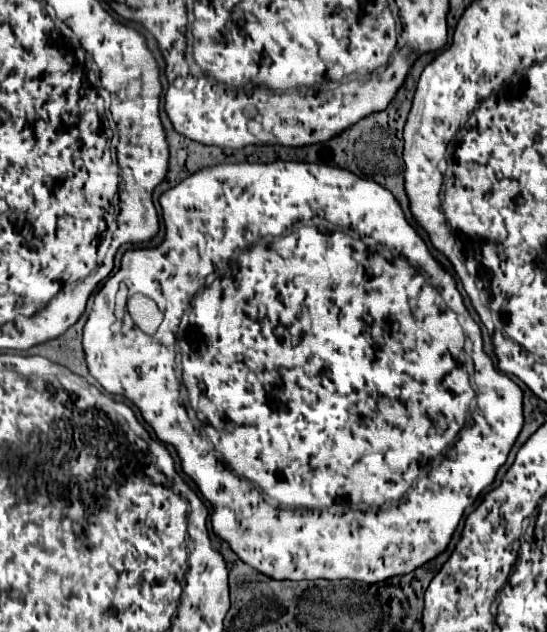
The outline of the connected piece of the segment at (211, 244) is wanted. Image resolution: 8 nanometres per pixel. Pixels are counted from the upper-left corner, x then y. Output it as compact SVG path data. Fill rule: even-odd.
M241 162L241 164L219 164L213 168L203 168L191 174L189 178L185 178L183 182L179 182L175 188L167 190L159 198L159 202L161 202L163 220L167 226L165 240L157 248L137 248L137 250L127 250L123 254L121 270L113 274L105 282L101 292L95 296L93 308L89 312L89 320L83 330L83 346L87 354L89 372L97 378L97 382L109 394L119 394L119 396L114 395L115 398L126 402L132 408L151 437L155 438L157 434L159 440L169 442L169 445L165 446L175 462L177 471L183 474L181 468L183 466L185 474L189 474L195 480L194 483L190 478L190 483L187 484L196 491L199 488L205 500L211 502L213 514L209 502L205 501L209 509L207 529L211 541L217 546L220 538L227 540L229 546L237 552L237 556L243 562L247 562L261 574L275 580L349 578L349 580L375 584L375 582L389 580L393 576L413 572L415 568L423 566L425 562L441 554L447 548L465 508L477 500L477 496L495 480L497 470L505 464L507 454L513 442L517 440L517 434L523 428L523 392L511 378L495 370L491 358L483 352L481 330L471 320L471 316L467 316L467 310L463 310L465 308L463 298L457 292L453 278L433 260L429 248L425 246L417 230L405 220L399 208L399 202L393 198L393 194L373 180L363 180L351 174L349 170L341 170L335 166L307 164L307 162L271 162L271 164ZM319 218L323 220L321 226L317 226ZM211 274L215 274L217 278L213 280L213 284L207 286L207 276ZM119 284L127 284L129 294L139 292L151 298L165 316L153 336L143 334L137 326L131 326L131 324L127 326L127 340L133 340L135 336L135 346L137 346L135 350L129 350L127 356L121 354L119 348L115 348L117 340L113 340L113 332L111 332L111 324L116 321L114 310ZM191 304L193 304L193 310L189 312L189 328L183 340L179 342L181 362L183 362L185 386L189 390L189 404L195 408L201 426L205 426L207 438L201 438L201 434L195 430L193 422L187 416L184 399L188 398L188 393L181 388L183 384L177 378L177 362L175 362L179 322L181 322L181 316L191 308ZM137 336L145 336L145 340L141 342L137 340ZM463 338L471 338L473 347L471 360L465 364L468 372L463 368L463 362L465 362ZM121 396L125 396L135 405ZM473 400L477 400L479 406L469 414L469 404ZM265 494L277 500L279 506L265 502ZM339 500L347 502L347 506L365 504L365 510L349 508L343 512L331 512L329 508L333 504L339 504Z

